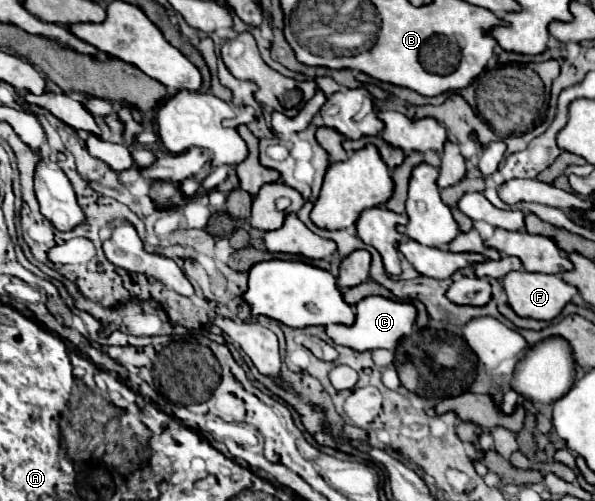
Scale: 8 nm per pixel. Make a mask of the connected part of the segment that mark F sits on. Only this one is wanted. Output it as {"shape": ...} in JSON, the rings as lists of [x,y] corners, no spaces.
{"shape":[[[510,271],[504,277],[504,289],[508,295],[510,307],[520,315],[528,319],[540,319],[540,321],[552,321],[560,315],[564,305],[578,293],[574,285],[564,283],[560,275],[546,275],[546,273],[530,273],[530,271]]]}

